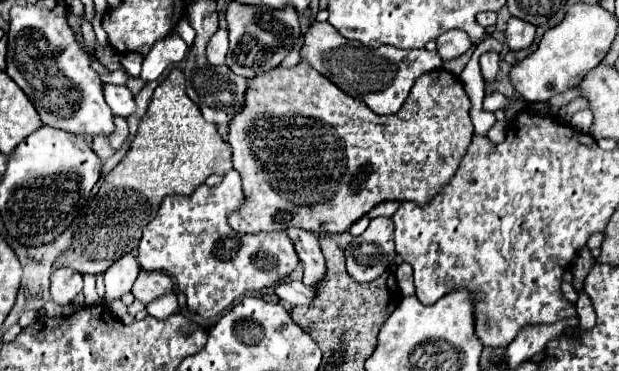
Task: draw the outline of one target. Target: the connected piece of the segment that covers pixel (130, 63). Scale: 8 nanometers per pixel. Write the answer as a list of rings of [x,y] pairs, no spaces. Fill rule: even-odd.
[[[125,52],[125,54],[121,54],[121,64],[125,66],[125,70],[127,70],[131,76],[139,76],[141,66],[143,66],[143,56],[141,56],[141,54]]]

